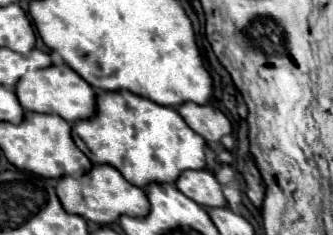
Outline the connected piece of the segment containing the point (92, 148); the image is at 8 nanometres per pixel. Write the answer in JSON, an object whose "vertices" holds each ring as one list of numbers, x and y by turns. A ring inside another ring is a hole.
{"vertices":[[129,90,99,92,93,116,73,122,71,132,77,148,93,164,111,164,139,188,149,182,175,182,183,170,205,168,205,140,185,124,179,112]]}

